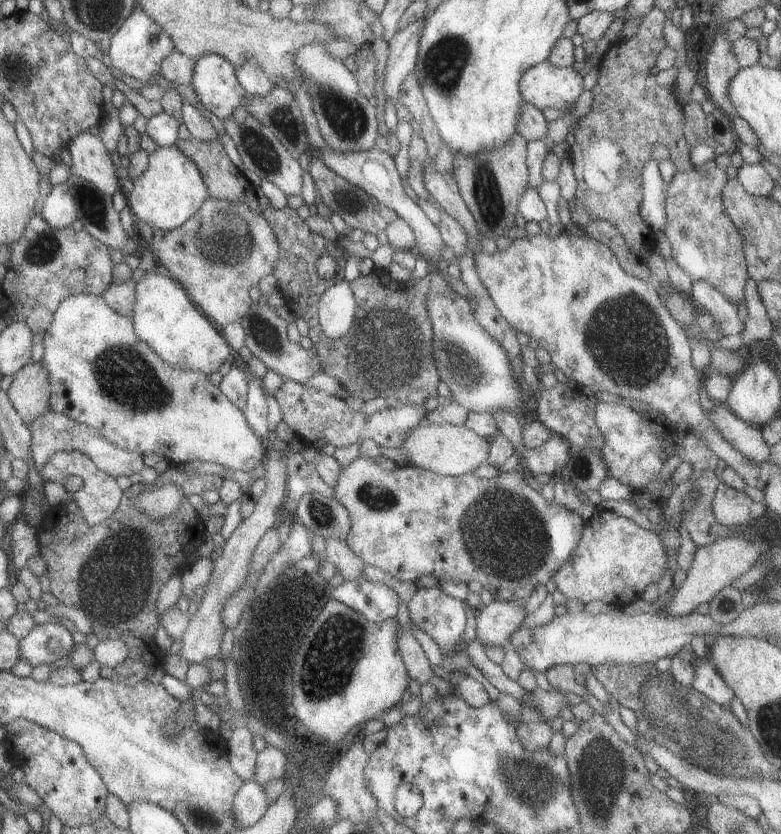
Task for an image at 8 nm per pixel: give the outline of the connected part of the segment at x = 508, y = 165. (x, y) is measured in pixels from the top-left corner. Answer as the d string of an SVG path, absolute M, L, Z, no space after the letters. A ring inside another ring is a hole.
M513 133L502 147L483 149L466 157L457 155L452 160L450 173L456 180L460 197L468 206L476 228L483 232L484 238L496 240L499 236L505 236L507 229L514 224L518 198L528 187L525 155L526 140Z

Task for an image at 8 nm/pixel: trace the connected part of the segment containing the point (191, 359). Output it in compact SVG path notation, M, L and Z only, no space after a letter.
M161 268L147 270L135 283L135 302L129 316L135 336L165 363L184 371L199 371L209 376L231 356L219 328L202 315L183 287Z

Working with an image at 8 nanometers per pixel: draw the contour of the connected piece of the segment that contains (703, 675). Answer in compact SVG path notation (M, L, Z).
M707 658L697 659L693 666L694 675L690 687L704 694L714 703L729 706L730 700L734 697L734 692L723 682L712 662Z

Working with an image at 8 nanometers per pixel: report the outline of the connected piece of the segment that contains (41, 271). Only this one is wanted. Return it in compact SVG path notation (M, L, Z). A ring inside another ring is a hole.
M33 213L23 232L9 245L6 270L21 270L21 282L39 284L37 304L53 312L64 299L76 294L100 295L112 280L112 265L107 247L83 230L74 232L71 226L61 230L51 228L38 213Z

